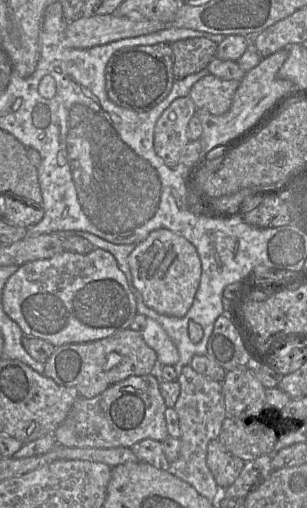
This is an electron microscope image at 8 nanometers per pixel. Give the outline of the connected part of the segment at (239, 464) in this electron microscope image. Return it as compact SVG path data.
M214 439L207 446L207 465L221 489L226 489L238 478L245 462L228 452L219 439Z

